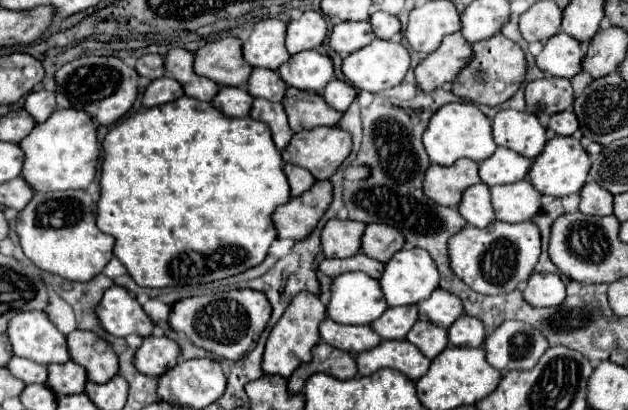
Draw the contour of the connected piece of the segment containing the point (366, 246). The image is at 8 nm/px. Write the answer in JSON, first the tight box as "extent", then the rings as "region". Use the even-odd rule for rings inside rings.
{"extent":[361,224,405,262],"region":[[[369,224],[365,228],[365,234],[361,236],[361,252],[373,260],[389,262],[391,256],[401,250],[405,238],[401,232],[393,230],[393,226],[387,224]],[[391,240],[391,242],[389,242]],[[391,244],[391,246],[389,246]],[[391,248],[391,250],[389,250]]]}

